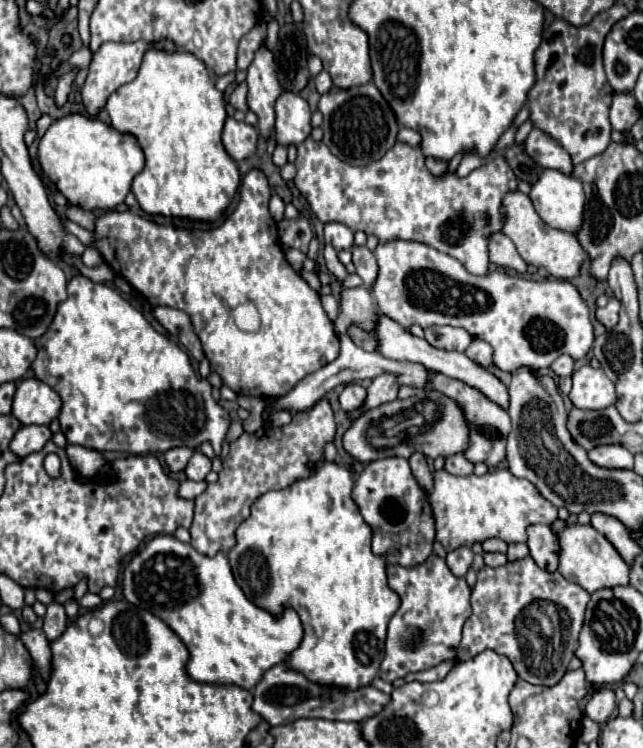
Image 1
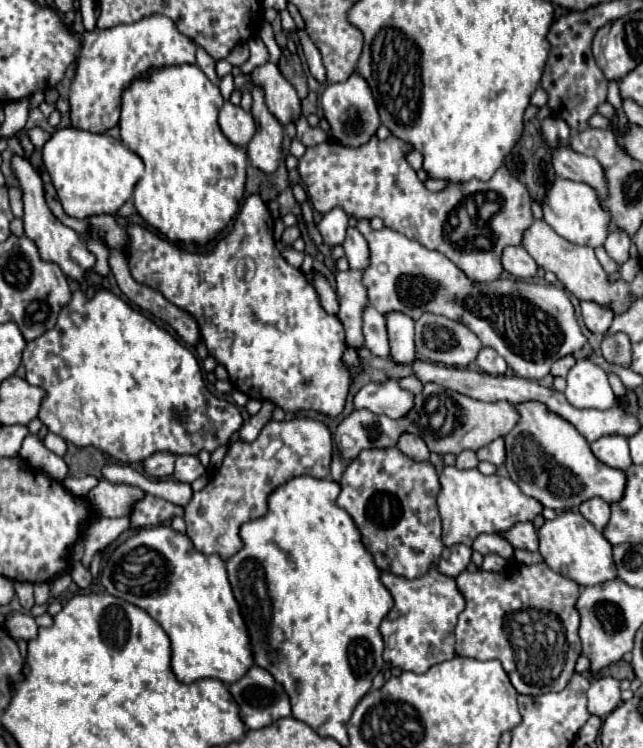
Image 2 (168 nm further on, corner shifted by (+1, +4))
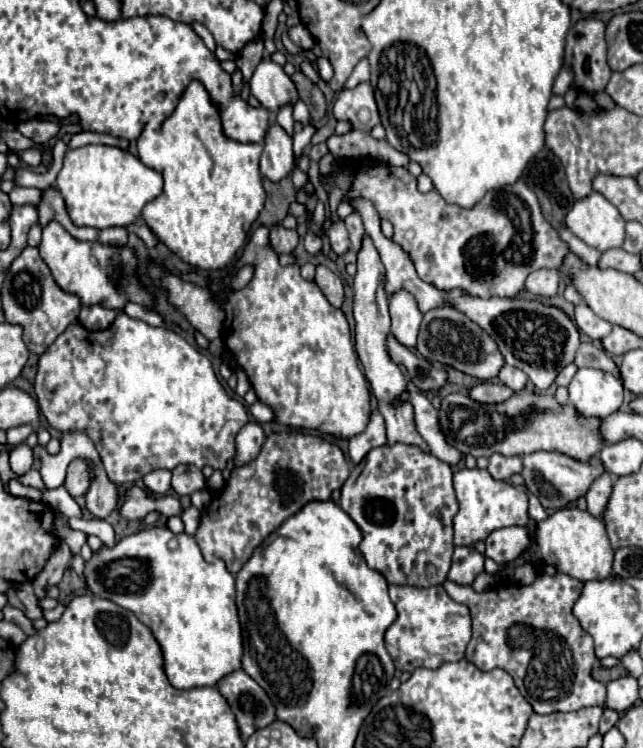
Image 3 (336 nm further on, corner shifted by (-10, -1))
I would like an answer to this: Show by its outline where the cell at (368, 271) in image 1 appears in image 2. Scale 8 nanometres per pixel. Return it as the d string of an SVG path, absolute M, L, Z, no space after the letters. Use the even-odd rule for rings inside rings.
M355 227L347 229L343 249L351 269L365 269L369 265L369 247L365 243L365 237Z

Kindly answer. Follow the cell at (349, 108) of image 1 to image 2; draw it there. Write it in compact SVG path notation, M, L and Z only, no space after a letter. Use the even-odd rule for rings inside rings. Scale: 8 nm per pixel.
M351 75L347 81L327 85L327 89L321 95L321 107L325 113L325 119L331 125L329 139L347 147L359 147L361 143L367 143L377 127L381 125L379 115L377 115L377 105L373 103L373 95L369 91L369 85L361 75Z

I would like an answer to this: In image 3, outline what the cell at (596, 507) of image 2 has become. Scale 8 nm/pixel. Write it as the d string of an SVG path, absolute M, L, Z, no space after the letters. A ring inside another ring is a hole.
M604 472L600 478L596 478L596 482L590 486L586 500L588 500L588 512L596 518L600 518L600 512L604 512L604 508L608 506L608 496L612 494L612 484L614 478L612 474Z

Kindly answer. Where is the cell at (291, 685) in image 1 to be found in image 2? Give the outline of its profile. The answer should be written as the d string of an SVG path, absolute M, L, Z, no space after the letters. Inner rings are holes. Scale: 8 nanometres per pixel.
M249 667L249 671L239 681L227 685L227 689L233 695L235 703L239 705L239 715L247 731L263 729L269 723L275 723L277 719L291 715L289 697L285 695L285 691L281 691L279 683L273 683L273 677L267 671L261 671L261 667Z

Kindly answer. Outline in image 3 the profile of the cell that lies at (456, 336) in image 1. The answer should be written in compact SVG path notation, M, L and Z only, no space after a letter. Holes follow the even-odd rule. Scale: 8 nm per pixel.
M434 308L424 314L416 350L426 358L446 366L452 366L464 374L470 374L478 380L492 380L498 376L498 370L504 366L504 358L496 342L470 318L460 314L454 308Z

